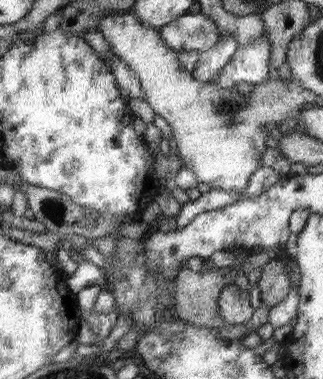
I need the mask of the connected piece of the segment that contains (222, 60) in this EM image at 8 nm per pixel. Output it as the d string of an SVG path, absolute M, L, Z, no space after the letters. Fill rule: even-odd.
M223 34L219 44L199 53L199 59L192 72L194 78L202 83L209 83L213 75L221 73L231 61L237 49L237 40L233 34Z

